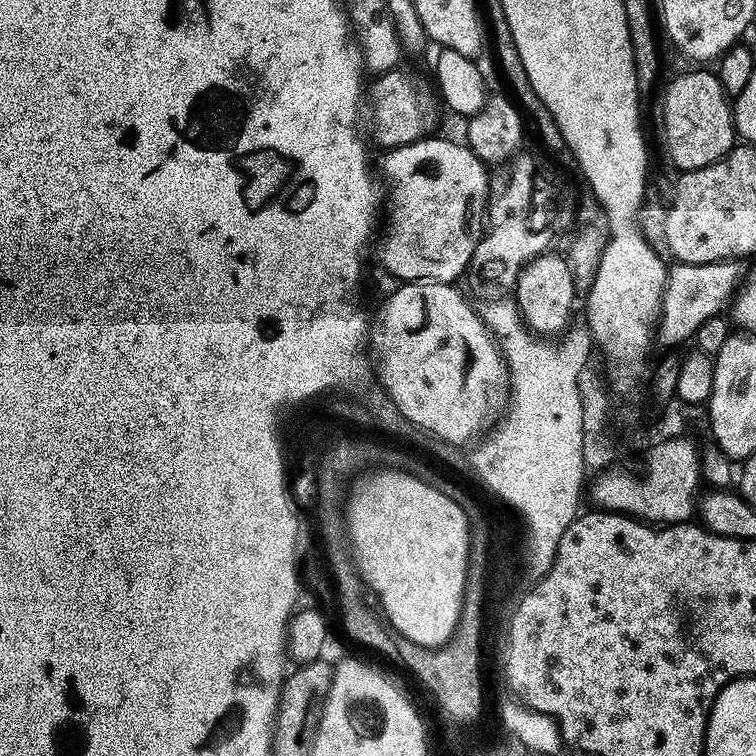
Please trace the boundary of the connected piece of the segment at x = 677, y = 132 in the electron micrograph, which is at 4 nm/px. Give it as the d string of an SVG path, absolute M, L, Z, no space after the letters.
M715 71L688 72L673 82L672 89L664 96L664 148L676 170L693 172L724 159L732 151L737 136L733 101L720 85L719 75Z

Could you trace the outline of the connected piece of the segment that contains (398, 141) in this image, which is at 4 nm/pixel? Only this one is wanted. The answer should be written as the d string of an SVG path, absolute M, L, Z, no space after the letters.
M385 71L385 76L372 88L372 120L376 123L372 128L372 136L384 150L422 140L435 133L441 108L437 97L433 93L432 97L410 73L390 71Z

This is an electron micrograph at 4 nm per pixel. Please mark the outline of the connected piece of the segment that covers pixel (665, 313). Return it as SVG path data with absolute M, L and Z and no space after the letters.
M734 260L718 264L677 263L675 267L668 274L668 285L664 288L660 322L655 335L655 339L659 343L661 340L668 350L676 350L674 348L679 344L691 341L708 319L721 315L731 305L746 276L746 272L740 269L741 265Z

